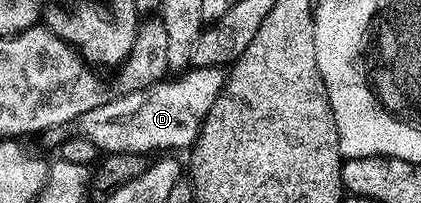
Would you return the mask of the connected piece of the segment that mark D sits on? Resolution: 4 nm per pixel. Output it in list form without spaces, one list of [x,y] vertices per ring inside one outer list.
[[[193,67],[174,79],[177,80],[165,79],[149,87],[108,98],[102,105],[93,107],[78,117],[75,122],[76,132],[90,139],[90,142],[104,154],[147,155],[155,149],[169,151],[190,148],[199,136],[204,118],[222,93],[225,75],[217,67]]]

